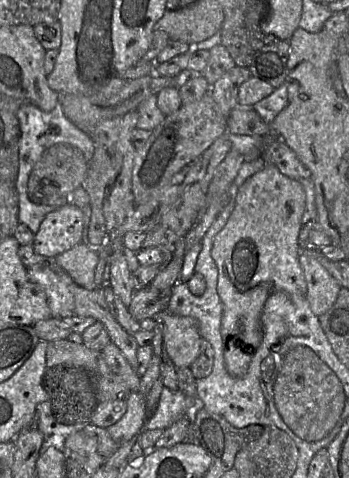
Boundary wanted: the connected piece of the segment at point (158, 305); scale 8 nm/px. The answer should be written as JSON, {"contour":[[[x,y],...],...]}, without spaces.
{"contour":[[[152,285],[136,290],[128,310],[133,318],[141,321],[167,311],[171,291],[160,291]]]}

